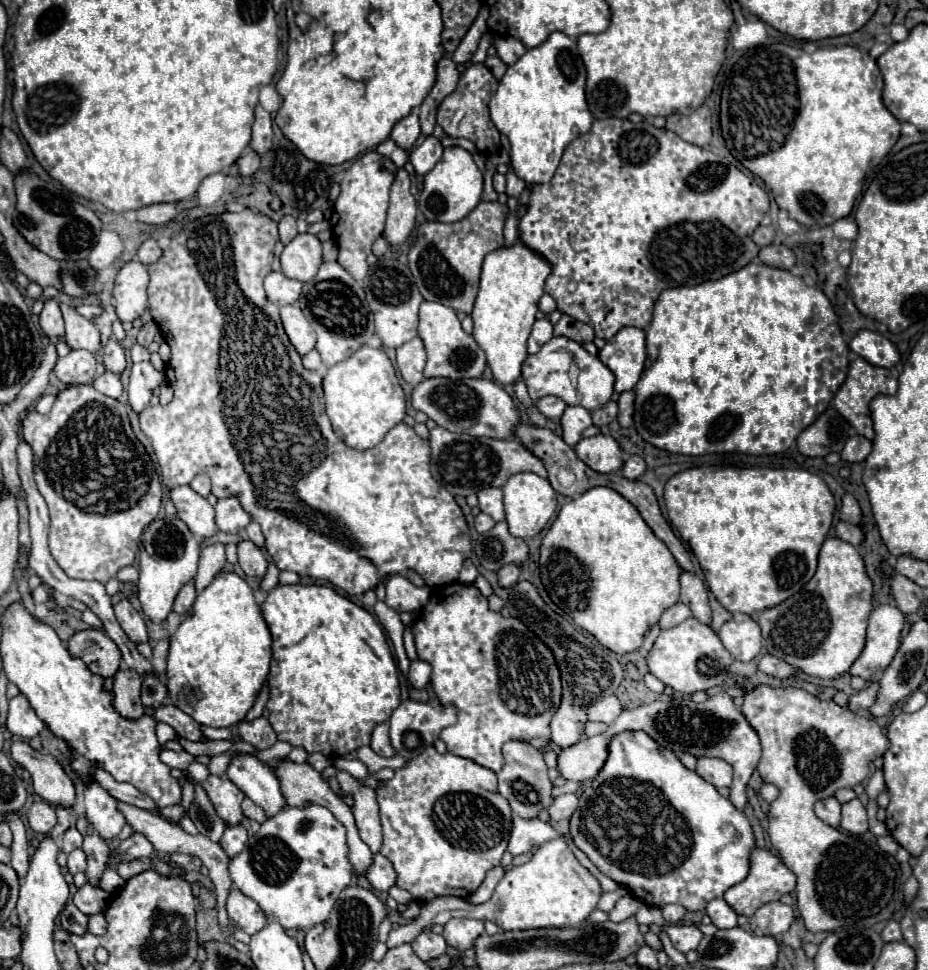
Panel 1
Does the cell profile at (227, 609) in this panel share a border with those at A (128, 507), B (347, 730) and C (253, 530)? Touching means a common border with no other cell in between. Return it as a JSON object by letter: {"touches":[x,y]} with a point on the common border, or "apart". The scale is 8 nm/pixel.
{"A":"apart","B":{"touches":[271,641]},"C":"apart"}

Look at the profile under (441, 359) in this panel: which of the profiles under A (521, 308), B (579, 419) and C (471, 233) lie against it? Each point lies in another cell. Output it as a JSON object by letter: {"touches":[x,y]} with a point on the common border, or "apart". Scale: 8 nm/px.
{"A":{"touches":[481,349]},"B":"apart","C":{"touches":[442,303]}}

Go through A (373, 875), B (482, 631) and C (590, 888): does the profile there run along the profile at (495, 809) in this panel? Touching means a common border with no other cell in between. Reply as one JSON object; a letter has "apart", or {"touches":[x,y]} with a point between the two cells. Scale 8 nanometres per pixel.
{"A":{"touches":[392,864]},"B":{"touches":[472,760]},"C":{"touches":[444,895]}}

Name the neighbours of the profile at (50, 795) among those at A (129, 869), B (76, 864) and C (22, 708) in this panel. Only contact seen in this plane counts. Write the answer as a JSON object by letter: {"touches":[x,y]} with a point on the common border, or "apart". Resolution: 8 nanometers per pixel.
{"A":"apart","B":"apart","C":{"touches":[21,738]}}

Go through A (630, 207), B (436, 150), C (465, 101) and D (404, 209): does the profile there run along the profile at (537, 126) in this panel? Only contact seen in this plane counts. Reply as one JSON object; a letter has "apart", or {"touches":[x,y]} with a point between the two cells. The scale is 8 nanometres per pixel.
{"A":{"touches":[561,155]},"B":"apart","C":{"touches":[489,112]},"D":"apart"}

